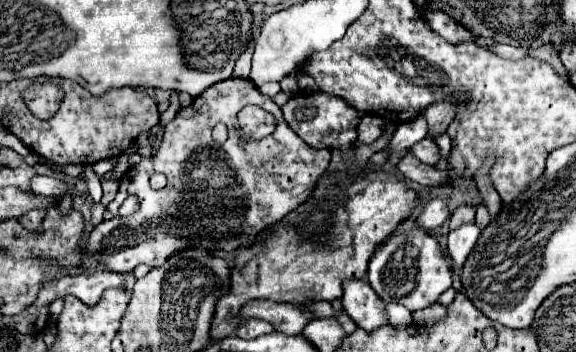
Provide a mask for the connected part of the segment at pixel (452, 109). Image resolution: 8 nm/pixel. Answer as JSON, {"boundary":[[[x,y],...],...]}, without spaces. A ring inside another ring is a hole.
{"boundary":[[[438,100],[432,106],[428,106],[424,116],[430,126],[430,136],[434,138],[436,134],[444,132],[448,128],[448,124],[456,118],[456,114],[458,114],[458,108],[450,100]]]}

